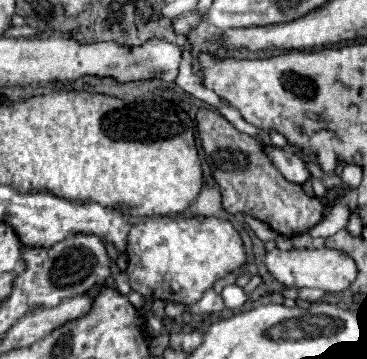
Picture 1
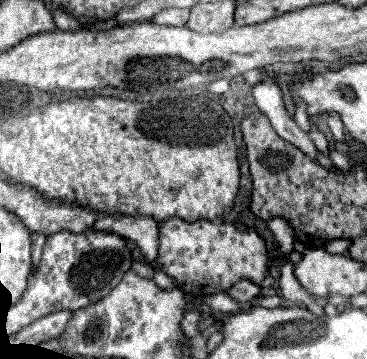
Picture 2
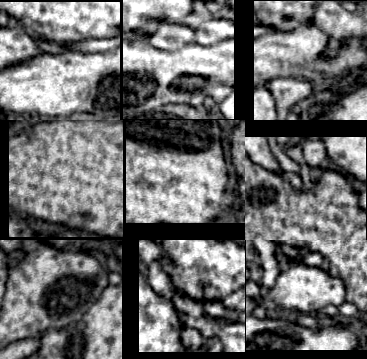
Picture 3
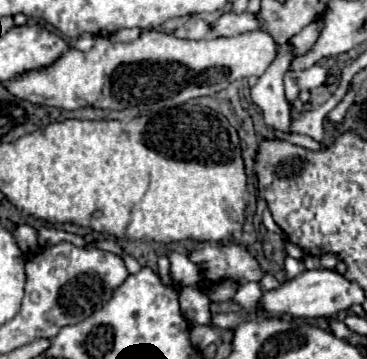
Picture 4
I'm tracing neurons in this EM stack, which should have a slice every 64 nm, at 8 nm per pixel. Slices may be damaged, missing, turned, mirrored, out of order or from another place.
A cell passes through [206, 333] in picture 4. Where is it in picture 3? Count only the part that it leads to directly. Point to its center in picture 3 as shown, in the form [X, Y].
[191, 338]

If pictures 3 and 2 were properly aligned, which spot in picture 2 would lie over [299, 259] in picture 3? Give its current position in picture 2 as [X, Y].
[316, 251]

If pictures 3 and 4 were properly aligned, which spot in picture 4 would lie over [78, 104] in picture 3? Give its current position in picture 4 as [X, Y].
[100, 96]

